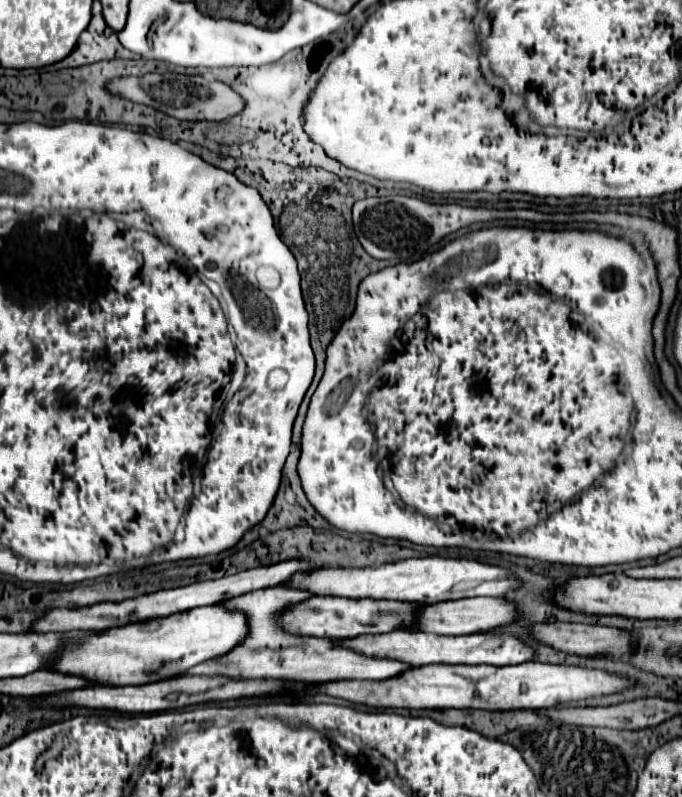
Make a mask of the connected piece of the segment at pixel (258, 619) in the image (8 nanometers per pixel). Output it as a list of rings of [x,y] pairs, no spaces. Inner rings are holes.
[[[268,587],[264,591],[250,591],[248,595],[240,595],[236,599],[226,599],[224,607],[240,607],[248,611],[248,639],[228,651],[228,655],[218,657],[216,661],[224,667],[222,675],[230,679],[292,679],[304,683],[318,683],[318,681],[334,681],[334,679],[370,679],[370,681],[384,681],[390,679],[406,669],[408,665],[392,659],[374,659],[360,655],[356,651],[334,647],[330,639],[314,639],[314,637],[298,637],[286,633],[278,623],[276,617],[284,609],[284,605],[298,603],[302,599],[312,597],[306,591],[284,589],[284,587]]]

